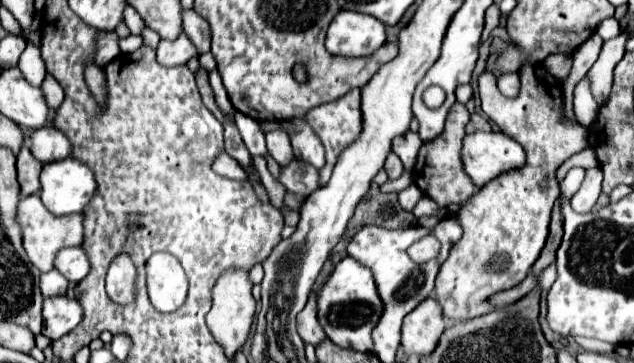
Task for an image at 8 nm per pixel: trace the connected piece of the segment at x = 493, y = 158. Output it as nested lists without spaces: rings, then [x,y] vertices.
[[[476,131],[464,137],[462,163],[474,185],[484,187],[502,173],[526,165],[526,153],[514,139],[504,133]]]

